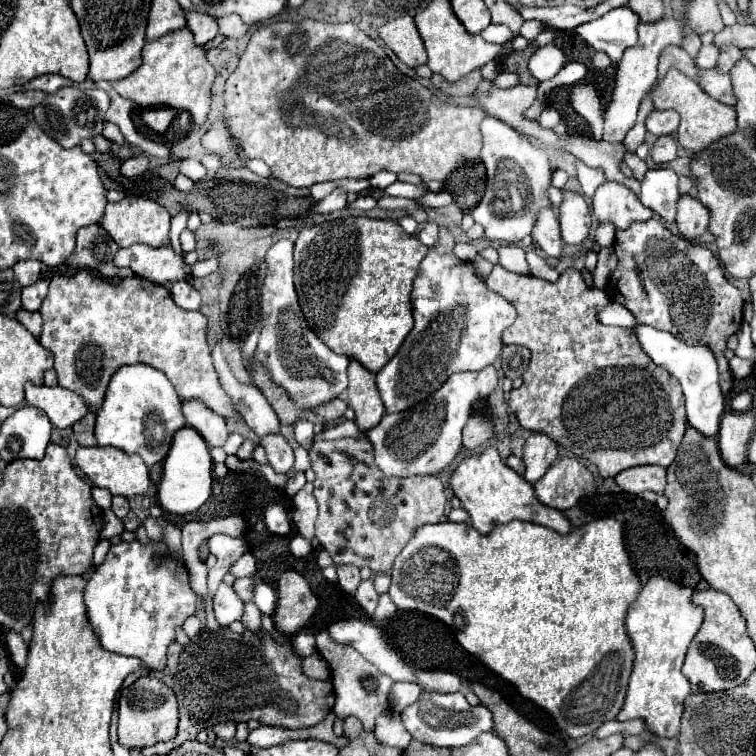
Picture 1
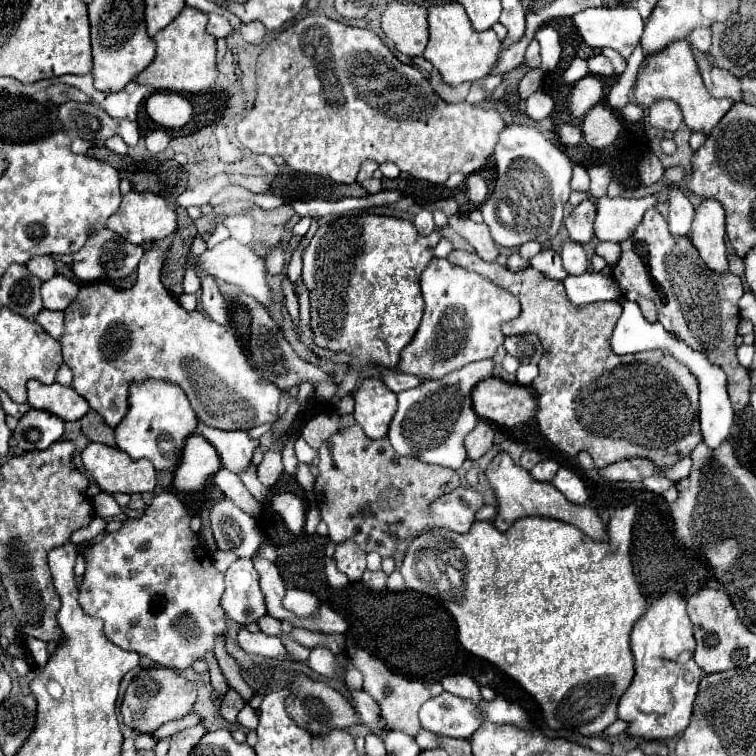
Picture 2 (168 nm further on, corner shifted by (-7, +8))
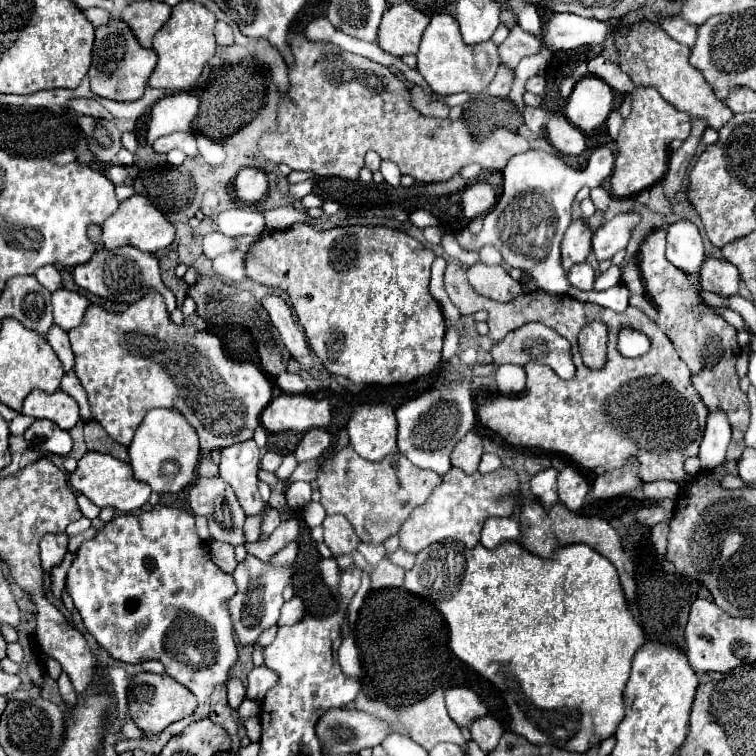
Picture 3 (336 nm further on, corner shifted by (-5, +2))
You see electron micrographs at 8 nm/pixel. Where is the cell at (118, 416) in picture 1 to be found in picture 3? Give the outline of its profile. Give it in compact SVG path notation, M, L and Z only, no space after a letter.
M167 408L149 410L141 426L137 426L133 442L129 444L129 464L133 468L135 478L147 482L157 494L181 492L193 476L197 456L199 456L197 432L193 430L193 426L189 426L189 422L185 422L185 416L179 410Z

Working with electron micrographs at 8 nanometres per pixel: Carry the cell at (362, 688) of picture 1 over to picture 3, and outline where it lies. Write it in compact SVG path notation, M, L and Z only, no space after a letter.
M435 690L423 702L399 708L397 716L399 724L407 728L409 736L427 752L439 742L455 742L459 746L465 744L459 726L447 714L443 690Z

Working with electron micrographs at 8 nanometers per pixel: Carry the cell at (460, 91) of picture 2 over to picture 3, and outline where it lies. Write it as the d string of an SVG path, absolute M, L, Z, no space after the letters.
M421 86L411 88L411 98L413 98L413 108L419 110L425 116L435 116L435 118L447 118L449 116L449 106L443 104L441 100L435 100L429 96Z

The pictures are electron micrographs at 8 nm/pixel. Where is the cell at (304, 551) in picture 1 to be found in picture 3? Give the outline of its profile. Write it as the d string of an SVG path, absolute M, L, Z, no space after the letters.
M309 502L305 508L303 508L303 520L309 528L315 528L315 526L321 526L321 522L325 520L325 510L319 502Z

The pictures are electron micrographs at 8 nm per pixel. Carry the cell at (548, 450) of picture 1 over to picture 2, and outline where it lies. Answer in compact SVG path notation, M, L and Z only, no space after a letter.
M541 460L539 464L533 466L529 472L537 482L551 482L555 478L555 472L559 470L559 464L555 460Z

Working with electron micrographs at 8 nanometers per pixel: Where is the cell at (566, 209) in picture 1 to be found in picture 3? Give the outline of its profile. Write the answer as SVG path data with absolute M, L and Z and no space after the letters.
M583 218L571 222L571 226L567 228L565 238L561 242L561 262L563 262L565 272L573 264L585 262L587 254L591 252L591 236L593 236L593 232Z

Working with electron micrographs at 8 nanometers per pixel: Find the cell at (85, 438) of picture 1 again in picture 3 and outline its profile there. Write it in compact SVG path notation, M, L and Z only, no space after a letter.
M95 420L85 422L85 444L87 444L87 450L111 454L113 458L129 462L127 448L121 446L119 442L113 442L113 438L109 438L109 434L105 434L105 430Z

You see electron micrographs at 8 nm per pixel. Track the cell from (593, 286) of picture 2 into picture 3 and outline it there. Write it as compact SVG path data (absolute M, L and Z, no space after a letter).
M605 146L597 148L589 156L589 166L585 170L573 170L571 166L567 166L563 162L563 158L559 154L549 154L539 148L529 148L529 152L515 154L507 162L505 170L501 172L503 174L503 194L499 196L499 202L491 208L491 212L485 214L483 230L479 234L471 234L465 228L457 232L455 238L465 252L477 252L483 246L495 246L511 268L521 268L525 274L529 274L533 280L537 280L539 290L543 290L547 294L565 294L571 288L571 284L561 266L559 246L561 246L567 226L571 224L571 204L581 186L591 186L591 188L599 186L611 174L611 170L613 170L613 152Z

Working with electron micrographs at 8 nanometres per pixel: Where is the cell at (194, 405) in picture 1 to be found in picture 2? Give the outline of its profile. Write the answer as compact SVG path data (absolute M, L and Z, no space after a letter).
M199 424L197 434L201 434L205 440L209 440L213 444L213 448L219 454L219 460L221 460L223 468L227 468L235 474L241 474L249 468L253 452L259 446L259 440L251 438L243 430L223 432L223 430L207 428L207 426Z

